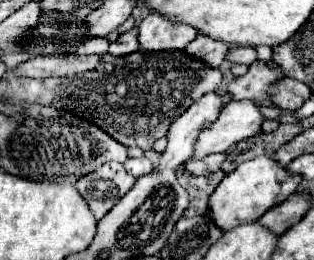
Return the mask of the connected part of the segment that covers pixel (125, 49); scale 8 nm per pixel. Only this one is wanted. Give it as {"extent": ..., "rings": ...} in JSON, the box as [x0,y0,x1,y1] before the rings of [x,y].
{"extent":[109,27,139,55],"rings":[[[137,27],[129,29],[127,33],[121,33],[119,39],[109,45],[109,53],[111,55],[129,55],[129,53],[133,53],[137,49],[139,49],[139,43],[137,43]]]}

